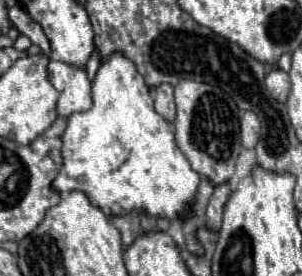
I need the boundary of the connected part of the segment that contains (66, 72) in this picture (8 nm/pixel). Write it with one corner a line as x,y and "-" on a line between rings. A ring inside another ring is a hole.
50,59
48,77
50,77
50,83
56,87
56,91
60,93
60,99
58,99
60,115
68,117
76,111
88,111
88,107
92,107
90,79
84,69

